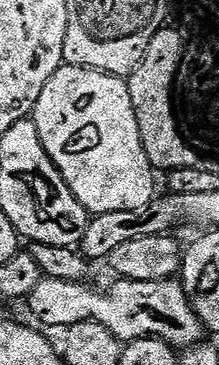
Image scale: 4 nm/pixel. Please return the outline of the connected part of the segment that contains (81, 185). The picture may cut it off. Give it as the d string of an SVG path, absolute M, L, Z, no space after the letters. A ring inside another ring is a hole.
M62 66L46 82L30 119L37 126L46 154L88 213L142 210L156 199L157 173L146 158L134 102L121 77Z

